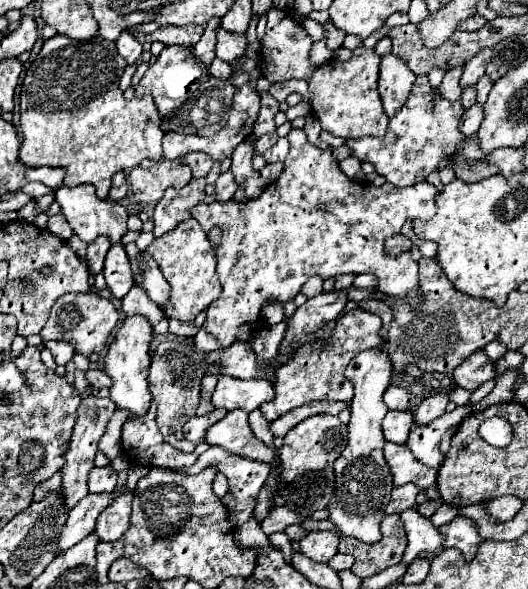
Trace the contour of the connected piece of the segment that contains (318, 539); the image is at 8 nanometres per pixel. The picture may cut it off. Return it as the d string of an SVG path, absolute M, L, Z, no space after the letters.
M328 530L308 532L300 540L300 550L316 562L328 562L338 552L338 542L340 536L336 532L328 532Z

